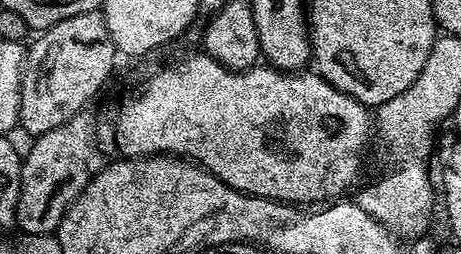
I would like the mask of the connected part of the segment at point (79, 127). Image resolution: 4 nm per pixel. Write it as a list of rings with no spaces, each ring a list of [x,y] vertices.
[[[81,112],[72,117],[66,124],[54,128],[45,134],[35,135],[28,154],[23,155],[20,163],[20,195],[16,209],[16,226],[24,229],[25,235],[55,235],[56,229],[64,218],[64,213],[72,206],[72,202],[84,190],[84,185],[92,179],[97,170],[104,169],[106,158],[100,155],[100,146],[96,143],[96,126],[88,112]]]

